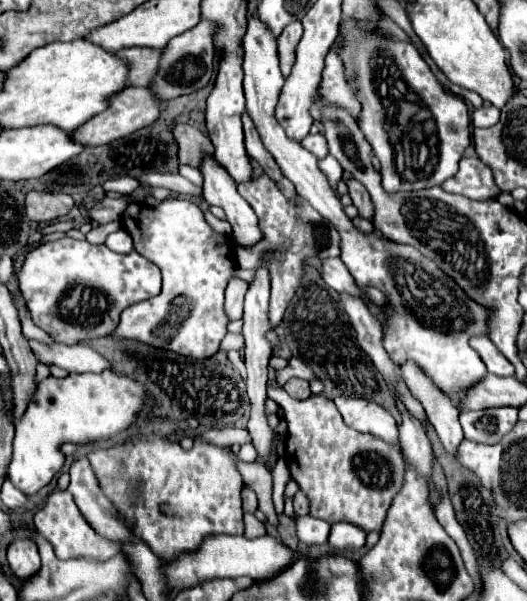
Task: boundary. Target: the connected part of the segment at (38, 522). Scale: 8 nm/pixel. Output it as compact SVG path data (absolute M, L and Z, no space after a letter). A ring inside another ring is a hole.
M55 491L49 495L45 507L35 513L35 527L37 531L47 537L47 541L53 545L55 555L59 559L73 559L73 557L97 557L97 559L109 559L111 555L119 553L119 543L113 543L111 539L101 537L81 515L79 507L73 501L73 495L69 491Z

